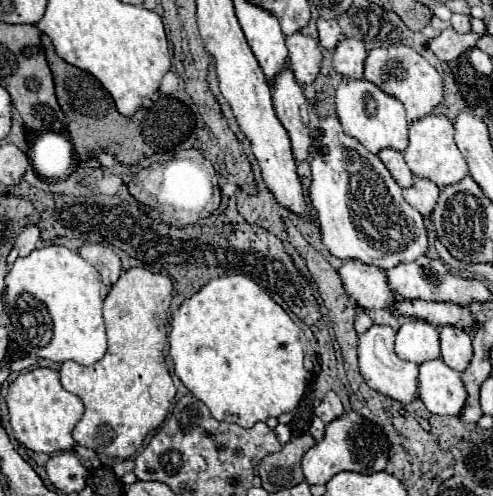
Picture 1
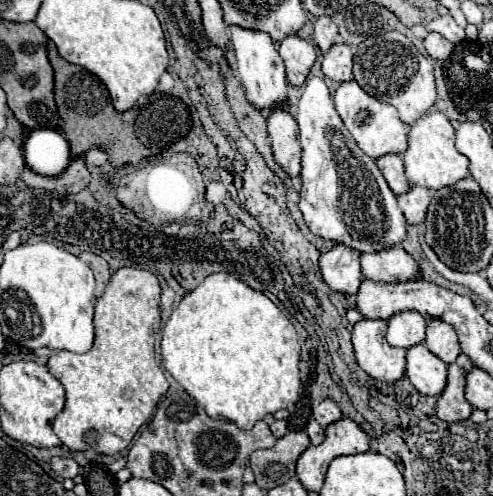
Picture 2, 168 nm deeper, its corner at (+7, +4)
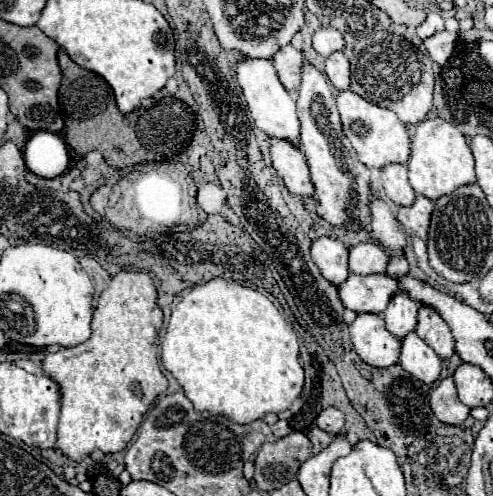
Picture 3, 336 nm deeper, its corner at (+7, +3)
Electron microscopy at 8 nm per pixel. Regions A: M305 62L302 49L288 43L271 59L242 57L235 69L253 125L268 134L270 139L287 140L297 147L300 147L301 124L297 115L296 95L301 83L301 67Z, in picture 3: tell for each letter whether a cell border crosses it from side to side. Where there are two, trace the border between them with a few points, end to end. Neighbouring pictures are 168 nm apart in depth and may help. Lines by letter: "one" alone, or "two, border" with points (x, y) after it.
A: two, border (271, 59), (279, 81), (295, 96)

